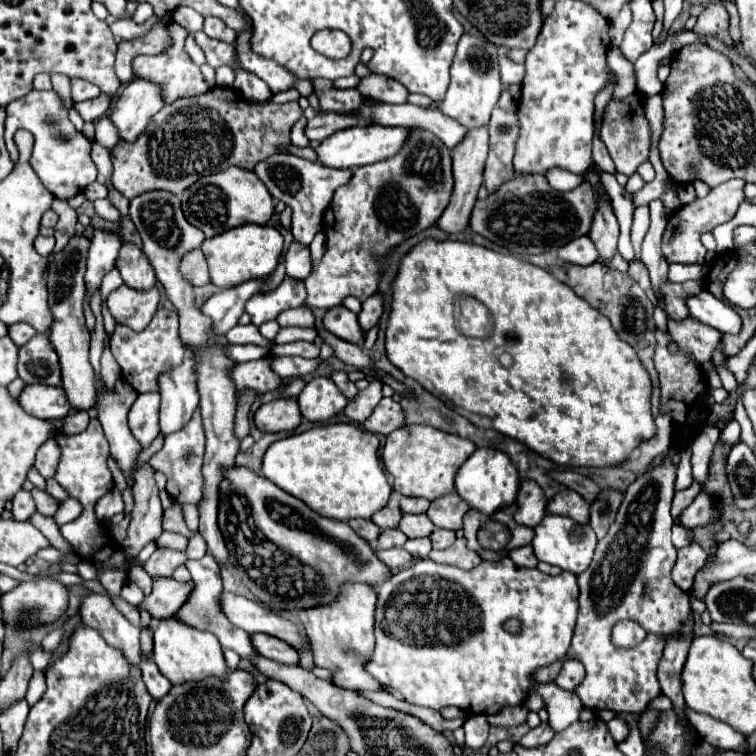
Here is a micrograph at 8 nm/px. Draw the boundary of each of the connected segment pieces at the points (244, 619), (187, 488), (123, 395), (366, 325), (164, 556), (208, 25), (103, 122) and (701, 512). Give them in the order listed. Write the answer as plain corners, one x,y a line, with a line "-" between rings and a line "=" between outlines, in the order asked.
222,593
222,611
226,611
228,619
246,633
266,633
278,637
280,641
294,647
298,653
304,653
304,649
312,651
310,641
300,635
296,623
268,611
268,607
260,603
254,603
242,595
=
194,411
194,419
190,419
190,423
186,427
182,427
182,431
176,431
174,435
168,435
164,439
162,449
152,455
150,459
150,467
154,471
162,471
166,475
166,491
172,497
172,507
164,509
162,515
162,529
164,531
172,531
172,533
180,533
186,539
190,539
194,533
186,527
184,515
182,515
182,505
200,505
200,501
204,499
204,477
202,477
202,459
204,459
204,431
202,431
202,419
198,415
198,411
=
118,379
114,391
106,391
102,397
98,397
96,403
98,421
102,423
106,439
110,443
110,453
118,461
128,483
132,483
134,479
132,467
140,453
138,443
134,443
134,437
126,427
126,415
136,397
138,393
128,383
122,383
122,379
=
374,293
370,299
366,299
362,303
362,311
358,313
358,325
360,325
360,329
364,333
370,331
378,323
380,315
382,315
382,297
378,293
=
156,549
152,553
152,557
146,561
144,571
152,577
152,579
170,579
174,569
178,565
186,563
186,553
184,551
172,551
172,549
=
206,17
204,21
204,33
210,37
210,39
220,39
220,41
226,41
226,43
234,43
236,41
236,31
226,27
222,23
222,19
216,19
216,17
=
110,113
104,115
104,117
96,123
96,137
98,137
98,141
100,141
104,147
108,147
108,149
112,149
112,147
118,143
120,133
118,133
118,127
112,123
=
702,491
684,511
682,515
676,519
676,523
680,523
686,529
694,529
698,525
706,525
710,521
714,521
718,517
718,509
714,507
714,499

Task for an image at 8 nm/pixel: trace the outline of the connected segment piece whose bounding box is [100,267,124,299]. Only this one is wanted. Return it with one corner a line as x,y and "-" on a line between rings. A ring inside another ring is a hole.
114,267
114,269
112,269
110,273
106,273
104,279
102,279
102,285
100,285
100,289
102,289
102,299
106,299
106,295
112,293
114,289
118,289
122,283
124,283
124,281
122,281
122,277
120,277
120,271

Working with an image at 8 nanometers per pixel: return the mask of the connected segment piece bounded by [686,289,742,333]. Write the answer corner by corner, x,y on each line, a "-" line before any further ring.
702,289
698,295
688,297
686,307
688,307
690,317
694,317
722,333
738,333
742,327
738,313
728,303
710,295
710,291
706,291
706,289

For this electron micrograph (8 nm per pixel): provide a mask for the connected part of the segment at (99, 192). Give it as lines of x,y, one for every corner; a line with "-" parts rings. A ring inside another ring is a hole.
94,181
94,183
90,183
90,185
84,189
84,193
86,193
86,197
88,197
90,201
96,201
96,199
104,199
104,197
108,195
108,187
106,187
104,183
100,183
100,181

